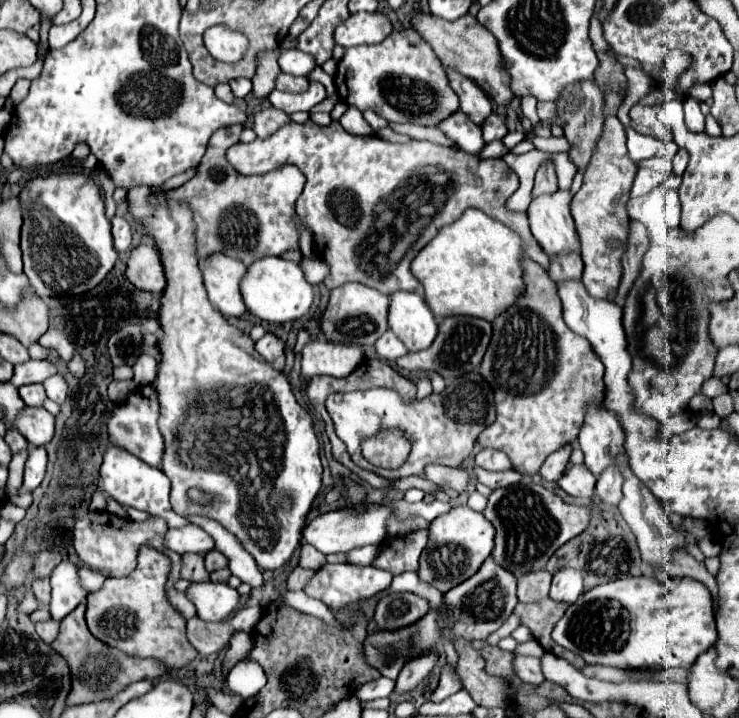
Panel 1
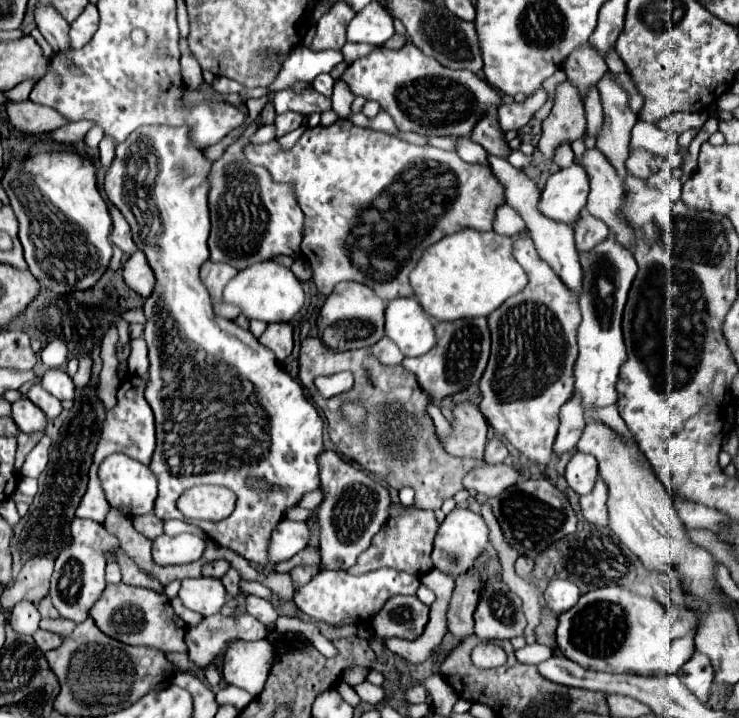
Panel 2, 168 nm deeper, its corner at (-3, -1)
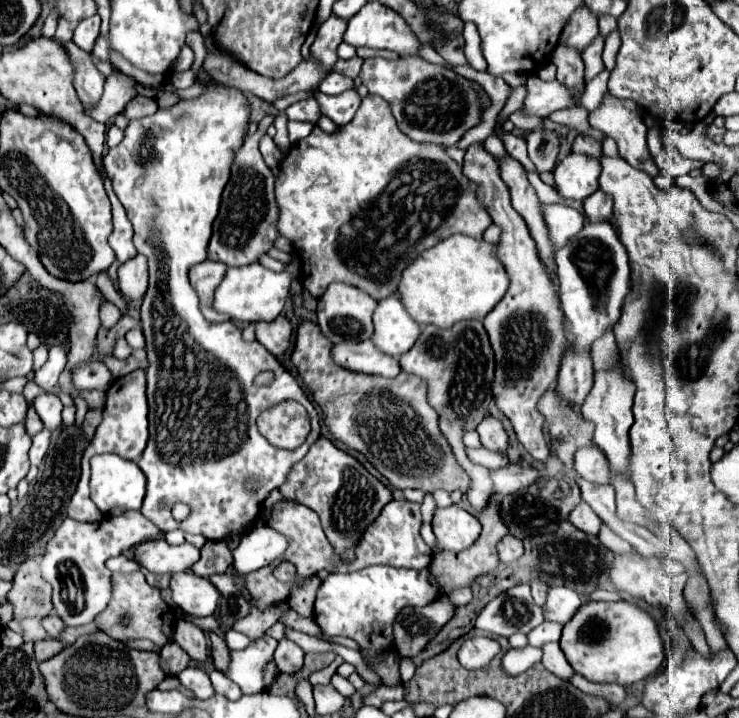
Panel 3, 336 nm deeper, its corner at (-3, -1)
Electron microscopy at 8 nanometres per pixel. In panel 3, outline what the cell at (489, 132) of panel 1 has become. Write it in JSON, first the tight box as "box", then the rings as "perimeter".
{"box":[523,76,579,118],"perimeter":[[[529,76],[527,88],[529,88],[529,94],[525,98],[523,110],[529,114],[537,114],[539,118],[547,118],[555,110],[573,108],[579,102],[575,98],[575,92],[557,80],[545,82],[537,76]]]}

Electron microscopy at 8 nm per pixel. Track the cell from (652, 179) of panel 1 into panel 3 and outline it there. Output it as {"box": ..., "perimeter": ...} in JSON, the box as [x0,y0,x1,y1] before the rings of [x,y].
{"box":[589,92,659,178],"perimeter":[[[605,92],[603,100],[601,100],[601,104],[599,104],[599,108],[593,110],[593,112],[589,112],[589,124],[591,124],[593,128],[605,132],[607,136],[615,138],[621,158],[627,160],[633,168],[647,172],[651,178],[655,178],[655,176],[659,174],[659,168],[657,168],[655,160],[651,158],[649,148],[647,148],[647,142],[645,142],[645,138],[647,138],[647,126],[645,126],[643,120],[641,120],[641,108],[639,108],[635,102],[631,102],[631,100],[621,100],[621,98],[617,98],[617,96]]]}

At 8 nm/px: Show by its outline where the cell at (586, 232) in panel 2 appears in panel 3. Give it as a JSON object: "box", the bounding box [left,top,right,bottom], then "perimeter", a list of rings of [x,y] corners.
{"box":[583,190,613,222],"perimeter":[[[597,190],[583,202],[583,208],[589,222],[605,222],[613,214],[613,200],[603,190]]]}

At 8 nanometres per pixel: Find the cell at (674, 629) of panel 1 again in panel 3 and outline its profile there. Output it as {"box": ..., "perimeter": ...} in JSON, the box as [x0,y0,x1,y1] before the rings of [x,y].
{"box":[561,602,665,684],"perimeter":[[[585,602],[575,616],[571,618],[571,622],[565,624],[563,634],[561,634],[561,650],[567,658],[567,662],[571,664],[571,668],[585,676],[589,682],[599,682],[599,684],[633,684],[639,680],[645,680],[647,676],[655,674],[665,656],[665,640],[661,638],[659,632],[659,624],[641,608],[629,604],[629,602]]]}

